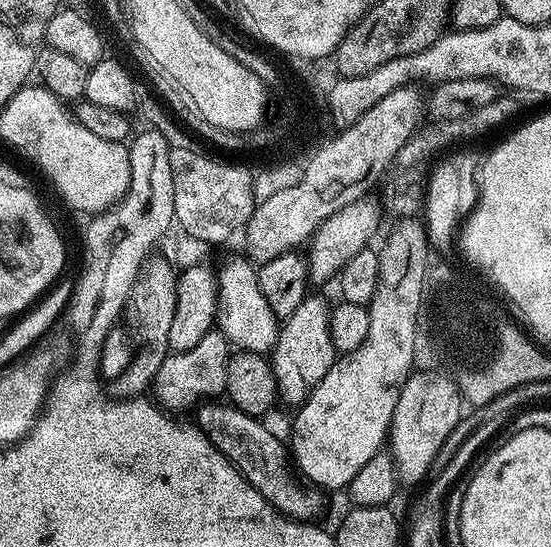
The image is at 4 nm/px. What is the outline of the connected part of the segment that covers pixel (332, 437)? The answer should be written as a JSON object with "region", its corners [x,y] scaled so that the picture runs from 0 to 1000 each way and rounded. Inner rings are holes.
{"region":[[[753,397],[733,399],[719,408],[708,417],[715,437],[710,437],[710,444],[686,453],[684,525],[666,561],[670,609],[662,609],[662,623],[655,623],[655,631],[648,631],[648,638],[641,638],[633,647],[615,649],[610,654],[597,682],[590,682],[590,689],[583,689],[583,697],[555,717],[557,731],[544,740],[543,753],[528,773],[525,824],[541,867],[559,885],[601,901],[628,892],[630,885],[641,879],[641,872],[655,865],[655,856],[677,834],[697,823],[706,803],[710,764],[713,748],[721,740],[724,713],[735,704],[740,686],[755,669],[750,656],[750,631],[757,611],[753,596],[762,596],[764,590],[757,580],[757,556],[760,510],[768,510],[770,457],[779,450],[775,419]]]}

